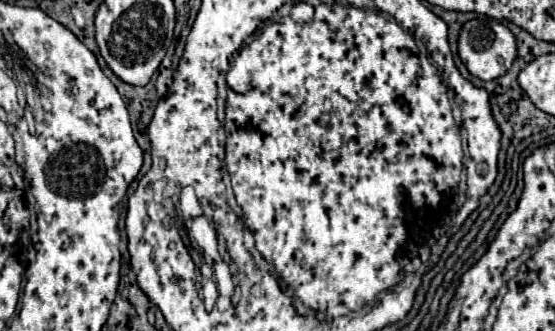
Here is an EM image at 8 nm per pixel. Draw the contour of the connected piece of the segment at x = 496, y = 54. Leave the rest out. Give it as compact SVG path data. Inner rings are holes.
M473 18L473 20L467 20L459 32L457 52L473 76L477 76L481 80L495 80L499 76L503 76L511 68L513 60L517 58L517 42L515 42L515 36L511 34L511 30L507 26L503 26L501 22Z

